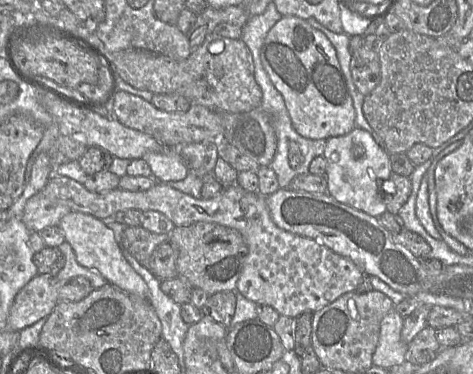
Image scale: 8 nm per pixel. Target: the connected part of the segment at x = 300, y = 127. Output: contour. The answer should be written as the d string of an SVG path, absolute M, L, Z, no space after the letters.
M282 16L270 29L260 50L261 63L283 97L294 130L302 137L327 140L350 133L355 127L355 109L335 48L321 31L296 16Z

